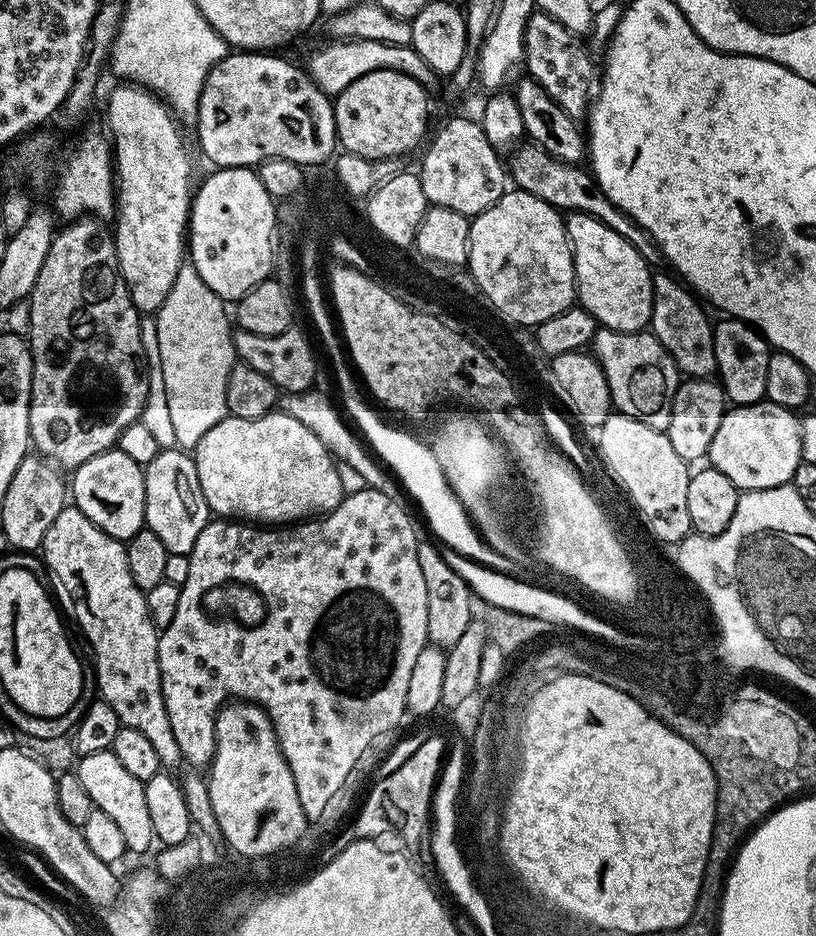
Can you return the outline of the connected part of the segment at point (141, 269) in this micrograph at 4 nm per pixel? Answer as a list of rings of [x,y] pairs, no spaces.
[[[131,82],[121,85],[121,88],[114,89],[108,96],[107,135],[114,153],[114,180],[118,185],[114,216],[116,257],[137,312],[155,314],[166,302],[166,294],[170,294],[170,286],[174,286],[174,278],[178,278],[178,270],[186,260],[186,233],[190,228],[190,209],[194,195],[192,160],[180,137],[181,125],[168,105],[155,92],[146,88]]]

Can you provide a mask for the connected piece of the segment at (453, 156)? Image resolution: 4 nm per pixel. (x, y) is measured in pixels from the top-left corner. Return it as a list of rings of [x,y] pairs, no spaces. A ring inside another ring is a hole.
[[[456,116],[446,121],[434,136],[435,132],[431,137],[432,145],[430,140],[423,149],[424,161],[418,167],[422,190],[429,205],[458,210],[458,214],[469,218],[494,206],[506,191],[506,164],[500,161],[501,153],[488,141],[480,123]]]

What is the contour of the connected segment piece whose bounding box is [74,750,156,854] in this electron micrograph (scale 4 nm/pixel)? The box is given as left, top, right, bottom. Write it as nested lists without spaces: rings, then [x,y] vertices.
[[[110,750],[79,757],[74,771],[86,794],[90,794],[93,808],[102,810],[102,814],[107,814],[122,830],[122,838],[126,838],[129,853],[144,852],[154,844],[156,835],[150,822],[150,810],[146,806],[144,781],[129,774]]]

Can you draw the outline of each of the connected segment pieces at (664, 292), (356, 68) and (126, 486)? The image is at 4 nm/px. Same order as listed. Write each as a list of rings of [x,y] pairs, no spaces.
[[[653,275],[652,323],[650,331],[670,354],[677,369],[688,378],[708,378],[716,372],[713,321],[700,306],[701,301],[675,275]]]
[[[333,39],[330,44],[324,44],[308,60],[306,71],[313,82],[329,96],[339,96],[350,82],[358,82],[362,74],[370,74],[374,70],[394,70],[414,78],[418,83],[431,86],[438,80],[437,73],[430,66],[426,66],[426,60],[414,50],[411,44],[392,45],[385,41],[368,41],[355,39]]]
[[[109,450],[82,462],[82,466],[74,469],[70,476],[70,496],[74,499],[74,507],[94,526],[98,526],[114,539],[127,542],[138,534],[144,523],[144,469],[142,465],[119,450]]]

